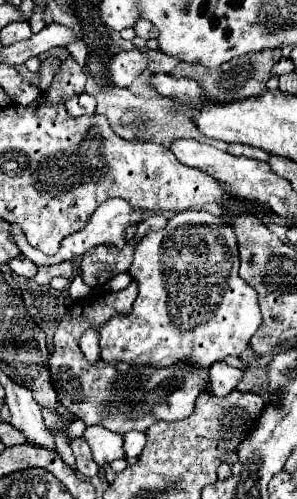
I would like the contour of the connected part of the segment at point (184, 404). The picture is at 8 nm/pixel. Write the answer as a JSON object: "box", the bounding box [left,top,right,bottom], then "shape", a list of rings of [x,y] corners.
{"box":[49,281,207,433],"shape":[[[133,281],[123,291],[105,291],[77,299],[69,305],[65,317],[61,319],[55,339],[53,353],[49,357],[49,373],[55,391],[59,393],[61,405],[73,411],[85,425],[103,425],[115,433],[127,431],[147,431],[157,421],[177,421],[191,415],[197,395],[207,385],[207,371],[191,363],[191,359],[181,359],[169,367],[155,365],[131,365],[123,361],[105,363],[99,359],[91,365],[81,347],[79,339],[87,329],[99,331],[111,317],[129,315],[137,299],[137,283]]]}

